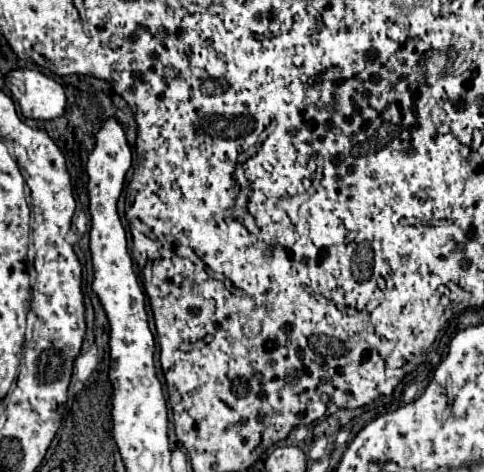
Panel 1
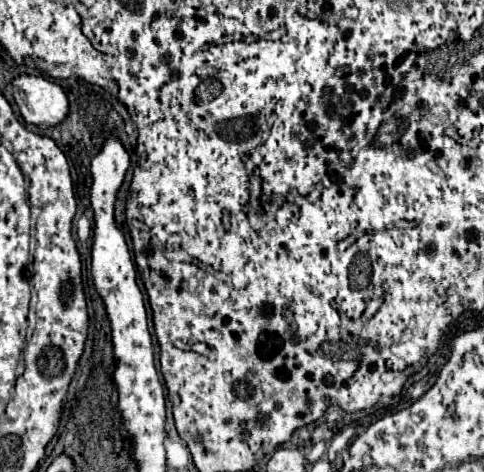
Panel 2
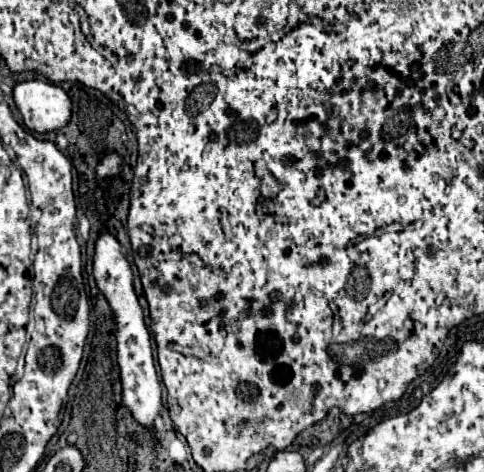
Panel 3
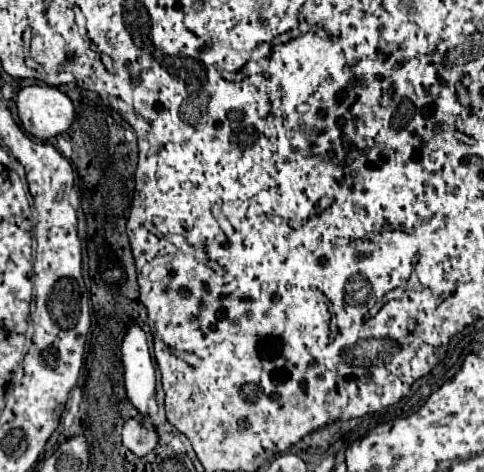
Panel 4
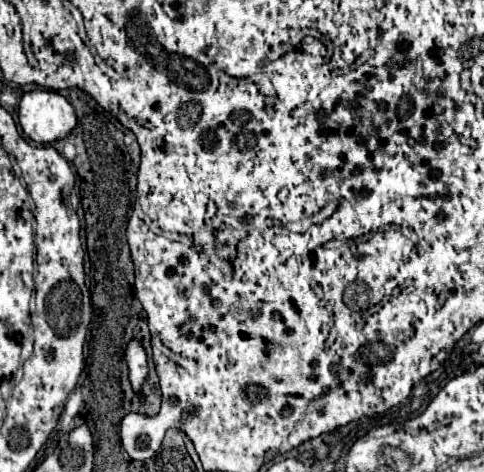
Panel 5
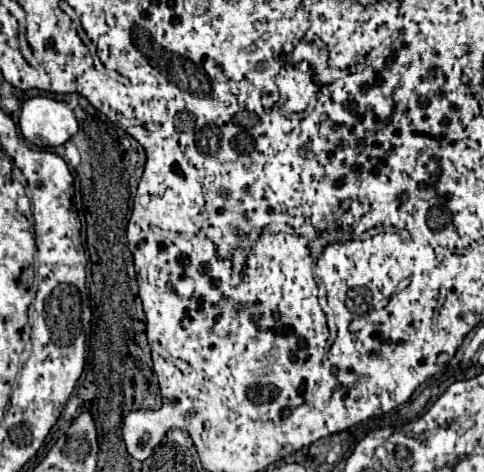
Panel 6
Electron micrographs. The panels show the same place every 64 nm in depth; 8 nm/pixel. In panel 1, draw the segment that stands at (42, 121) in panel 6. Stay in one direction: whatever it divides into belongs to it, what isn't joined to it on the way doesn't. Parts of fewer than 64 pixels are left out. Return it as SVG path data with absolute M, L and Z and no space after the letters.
M14 68L6 74L6 86L26 118L52 120L64 114L66 94L62 84L40 70Z

